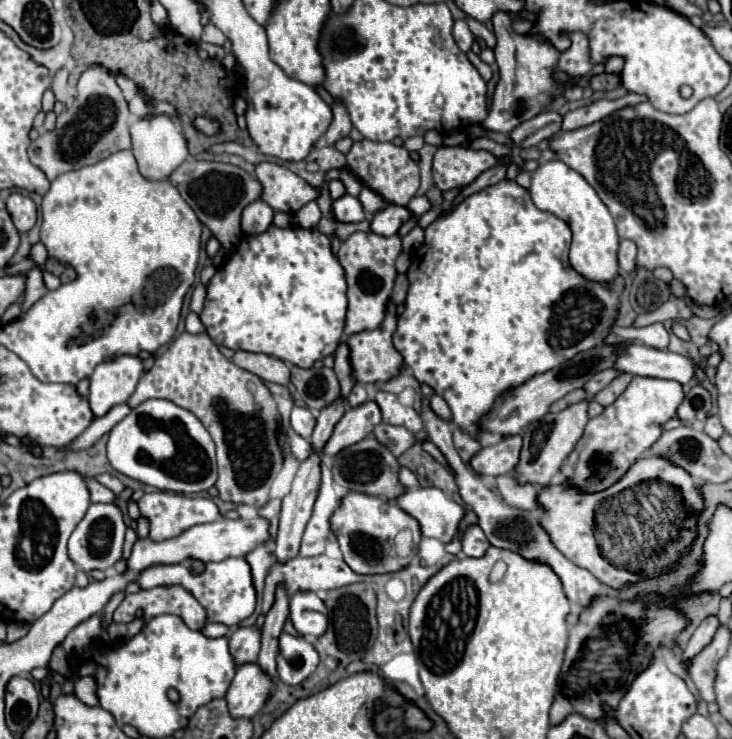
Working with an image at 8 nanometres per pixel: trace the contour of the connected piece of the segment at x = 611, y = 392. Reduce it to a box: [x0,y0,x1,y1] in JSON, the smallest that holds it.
[593,373,631,407]

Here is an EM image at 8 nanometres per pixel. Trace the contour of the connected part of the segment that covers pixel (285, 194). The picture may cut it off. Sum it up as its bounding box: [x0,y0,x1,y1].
[255,163,317,213]

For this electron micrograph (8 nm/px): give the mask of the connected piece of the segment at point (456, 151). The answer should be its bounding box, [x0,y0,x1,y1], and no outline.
[433,146,499,191]

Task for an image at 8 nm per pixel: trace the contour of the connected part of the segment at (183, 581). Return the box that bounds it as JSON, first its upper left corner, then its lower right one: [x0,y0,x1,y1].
[137,557,255,627]

